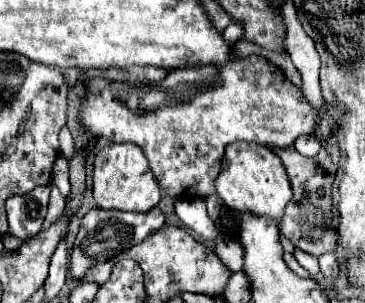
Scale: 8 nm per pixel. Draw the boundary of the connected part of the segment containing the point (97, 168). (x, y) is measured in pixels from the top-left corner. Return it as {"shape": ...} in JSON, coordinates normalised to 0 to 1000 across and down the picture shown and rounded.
{"shape":[[[299,475],[271,495],[255,541],[255,653],[271,686],[315,693],[414,693],[436,673],[441,634],[403,541],[397,508],[375,475]]]}

